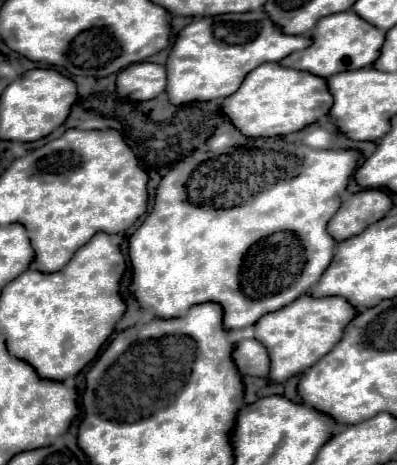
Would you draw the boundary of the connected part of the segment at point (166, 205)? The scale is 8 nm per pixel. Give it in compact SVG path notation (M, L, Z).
M230 124L230 148L226 154L220 156L210 156L210 154L200 154L200 156L188 156L188 160L182 160L172 168L162 182L156 188L156 198L154 198L154 208L148 214L148 218L142 222L142 226L128 238L130 242L130 264L132 264L132 284L130 290L134 292L138 304L152 312L158 318L176 318L184 316L190 306L202 304L202 302L218 302L224 308L224 328L236 330L244 328L250 324L256 324L264 314L276 312L284 306L288 306L292 300L298 296L306 294L312 286L318 284L320 276L324 274L324 268L332 262L332 252L336 250L336 240L328 232L328 222L340 208L342 192L346 192L346 186L350 178L356 172L360 152L358 150L318 150L310 148L298 142L284 142L282 138L248 138L240 134L232 124Z

